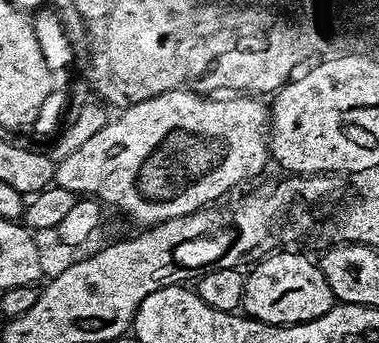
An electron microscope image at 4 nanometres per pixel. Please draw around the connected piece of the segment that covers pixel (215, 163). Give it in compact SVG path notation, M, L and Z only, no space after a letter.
M190 89L165 91L163 95L125 108L119 119L111 118L96 137L84 141L80 149L72 149L68 157L57 160L53 186L73 191L80 197L97 197L103 204L111 203L142 223L138 225L153 225L217 204L221 195L228 194L245 179L260 174L266 167L266 159L268 163L271 158L267 104L262 104L265 102L261 98L250 93L211 97L197 90L186 90Z

